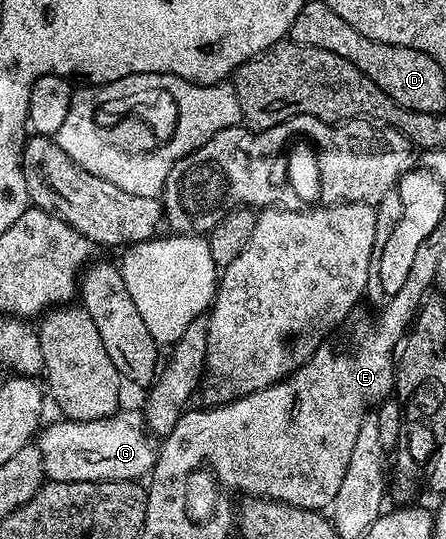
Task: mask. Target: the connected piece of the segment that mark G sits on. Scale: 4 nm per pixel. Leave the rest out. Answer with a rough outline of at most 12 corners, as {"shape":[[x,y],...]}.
{"shape":[[142,409],[37,434],[50,481],[129,482],[154,470]]}

